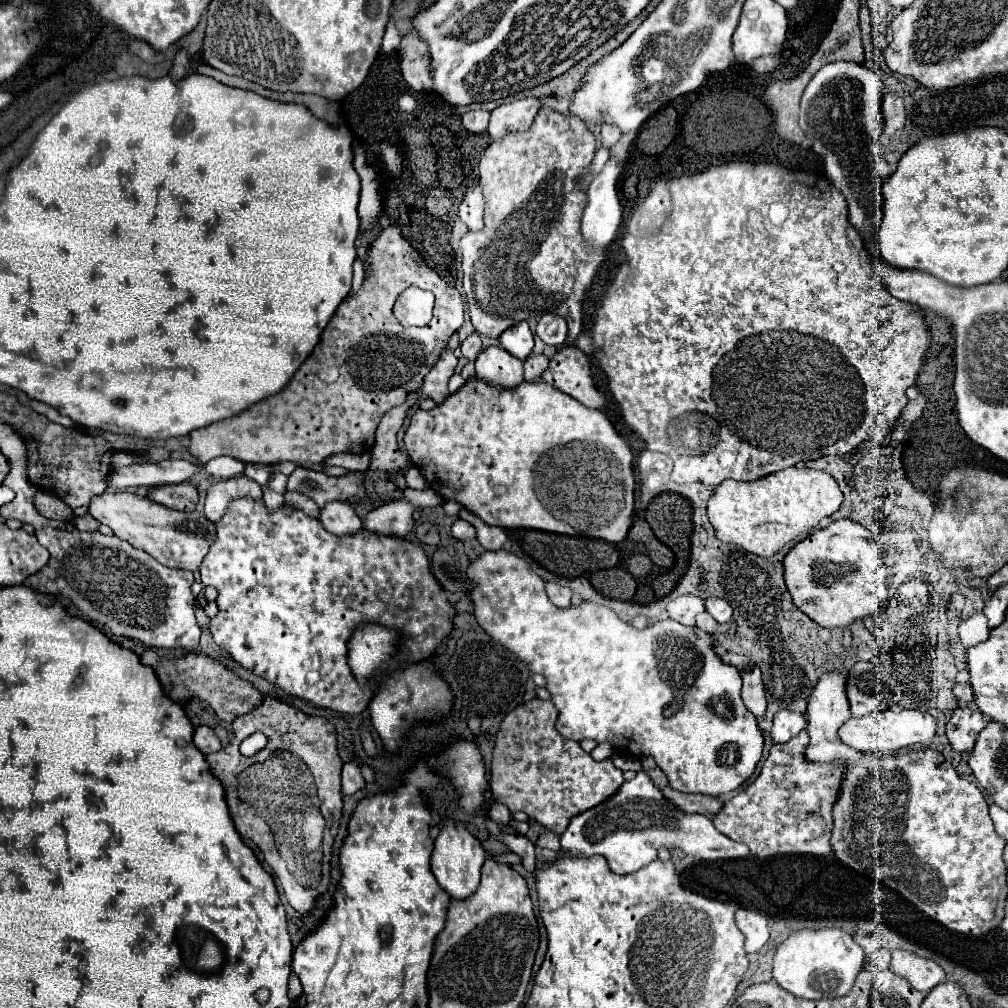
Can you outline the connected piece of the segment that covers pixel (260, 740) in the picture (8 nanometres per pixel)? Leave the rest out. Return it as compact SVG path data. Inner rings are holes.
M257 734L257 736L249 736L241 746L241 754L243 756L255 756L257 752L261 752L265 746L269 744L269 738L265 738L265 734Z

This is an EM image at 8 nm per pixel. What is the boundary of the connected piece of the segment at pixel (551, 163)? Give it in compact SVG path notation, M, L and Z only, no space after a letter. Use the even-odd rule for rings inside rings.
M541 108L531 124L529 130L525 132L509 132L507 136L503 136L501 140L491 142L491 146L483 152L483 158L479 162L479 176L481 176L481 186L487 198L487 208L485 208L485 228L481 232L467 232L461 238L461 252L463 252L463 284L465 284L465 294L467 294L467 308L469 308L469 316L471 316L471 324L473 328L487 338L499 338L507 328L523 322L523 320L531 320L543 314L559 314L567 320L569 324L569 342L575 342L575 338L581 334L583 330L583 300L587 294L587 288L591 286L597 268L603 264L605 260L605 252L603 250L593 250L585 244L583 234L581 234L581 216L583 210L587 206L587 188L591 184L591 180L595 178L595 174L591 172L591 164L593 164L593 156L595 156L595 134L575 116L565 116L555 112L553 108Z

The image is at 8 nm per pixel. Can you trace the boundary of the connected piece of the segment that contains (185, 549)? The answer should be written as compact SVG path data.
M115 492L115 494L99 494L93 496L89 502L89 514L107 524L115 536L127 540L131 546L145 550L157 562L169 568L183 568L183 570L199 570L209 546L215 540L215 524L201 516L199 512L177 512L167 506L155 504L147 496L137 496L133 492Z

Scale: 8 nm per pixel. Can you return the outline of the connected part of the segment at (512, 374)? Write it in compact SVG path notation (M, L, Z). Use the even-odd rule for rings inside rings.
M487 348L475 360L477 378L489 386L513 388L523 382L523 362L501 348Z

